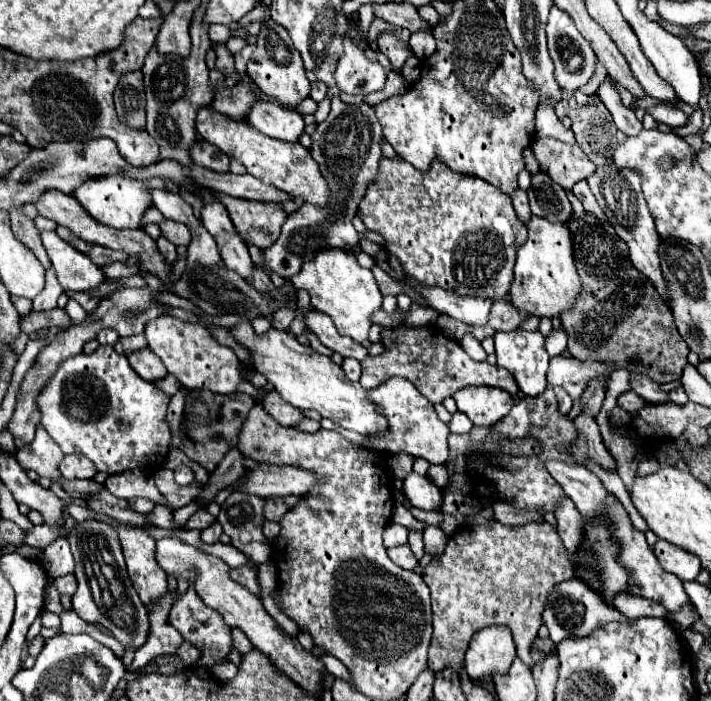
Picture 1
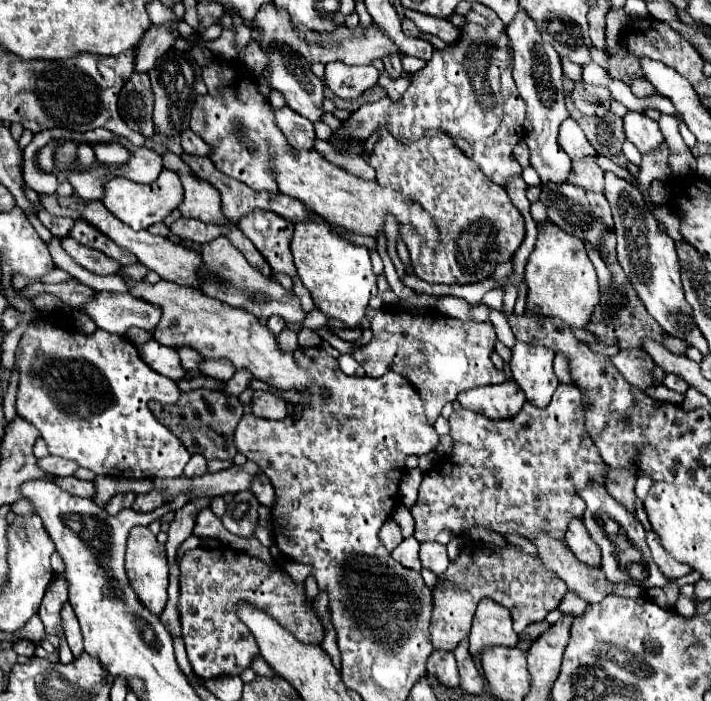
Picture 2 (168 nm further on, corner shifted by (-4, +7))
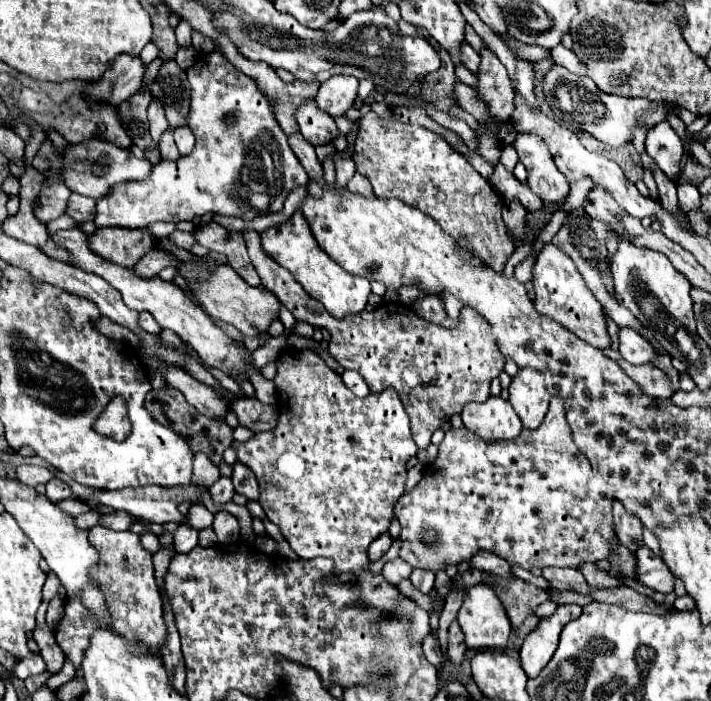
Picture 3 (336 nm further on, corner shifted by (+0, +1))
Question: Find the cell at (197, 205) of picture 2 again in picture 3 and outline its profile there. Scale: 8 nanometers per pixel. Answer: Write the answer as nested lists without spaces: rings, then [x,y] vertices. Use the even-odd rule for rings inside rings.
[[[153,96],[153,100],[151,100],[151,104],[149,104],[149,110],[147,110],[147,112],[149,112],[151,136],[153,136],[153,140],[157,142],[157,140],[159,140],[159,136],[163,134],[163,130],[167,130],[167,128],[169,128],[167,120],[165,120],[165,114],[163,114],[163,104],[161,104],[161,100]]]

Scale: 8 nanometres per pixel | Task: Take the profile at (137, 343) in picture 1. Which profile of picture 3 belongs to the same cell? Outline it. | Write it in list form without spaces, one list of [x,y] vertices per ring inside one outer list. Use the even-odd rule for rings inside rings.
[[[77,226],[69,228],[69,230],[59,230],[53,236],[53,240],[57,242],[57,246],[61,246],[61,248],[65,248],[69,252],[69,264],[79,266],[79,268],[83,268],[87,272],[93,272],[93,274],[101,276],[103,280],[107,280],[113,288],[117,288],[121,292],[123,302],[131,310],[147,310],[147,312],[151,312],[161,328],[171,328],[183,342],[191,344],[197,350],[197,354],[201,356],[203,362],[223,370],[225,374],[231,374],[231,370],[237,368],[241,374],[247,376],[247,364],[253,368],[249,352],[247,350],[243,352],[239,348],[239,344],[233,342],[219,326],[215,326],[215,322],[199,306],[195,306],[185,296],[185,292],[181,288],[177,288],[173,282],[165,282],[159,276],[143,278],[133,268],[123,268],[123,266],[119,266],[115,262],[109,262],[109,260],[97,256],[87,244],[87,234],[81,232]]]

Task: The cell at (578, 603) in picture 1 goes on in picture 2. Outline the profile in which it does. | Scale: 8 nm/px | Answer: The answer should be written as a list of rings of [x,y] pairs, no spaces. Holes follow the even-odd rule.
[[[567,592],[565,598],[563,598],[561,604],[559,604],[559,612],[561,612],[561,616],[571,616],[571,618],[575,618],[575,616],[585,614],[587,606],[589,606],[589,602],[585,602],[583,598],[579,598],[575,592]]]

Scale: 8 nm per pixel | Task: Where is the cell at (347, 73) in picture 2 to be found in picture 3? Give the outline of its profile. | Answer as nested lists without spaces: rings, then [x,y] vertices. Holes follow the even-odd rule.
[[[331,76],[321,82],[321,88],[315,96],[319,110],[325,110],[329,116],[343,116],[357,98],[359,80],[353,76]]]

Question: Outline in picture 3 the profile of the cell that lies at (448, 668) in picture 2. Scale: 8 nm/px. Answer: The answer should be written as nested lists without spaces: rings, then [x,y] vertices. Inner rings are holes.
[[[429,634],[429,636],[423,640],[423,652],[425,652],[425,656],[427,656],[427,660],[429,660],[431,664],[435,664],[435,666],[441,664],[443,654],[441,654],[439,642],[437,642],[437,638],[435,638],[433,634]]]

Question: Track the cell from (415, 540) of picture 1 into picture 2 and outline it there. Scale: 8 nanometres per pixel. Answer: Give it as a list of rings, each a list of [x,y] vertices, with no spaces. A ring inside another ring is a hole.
[[[413,468],[413,470],[407,470],[403,480],[401,480],[401,504],[407,506],[409,510],[413,508],[413,502],[417,500],[417,488],[421,484],[421,478],[423,478],[423,472],[419,468]]]

